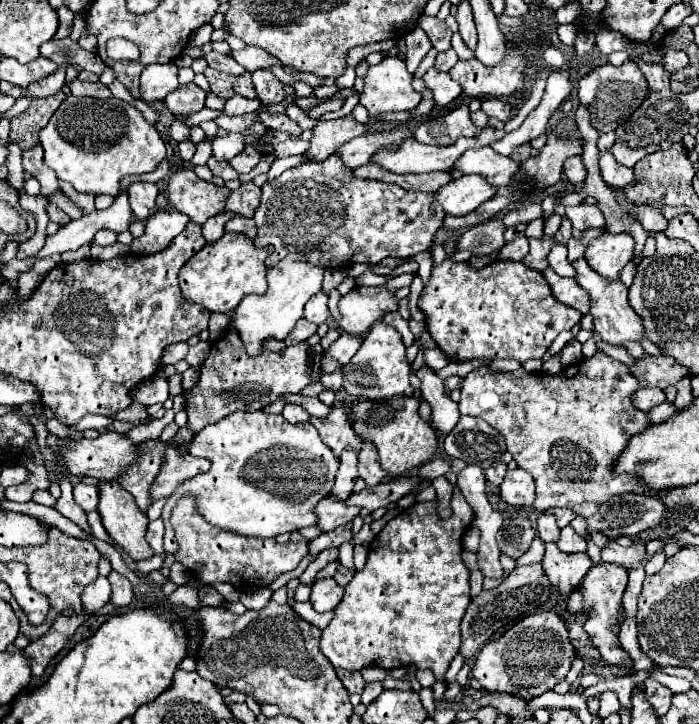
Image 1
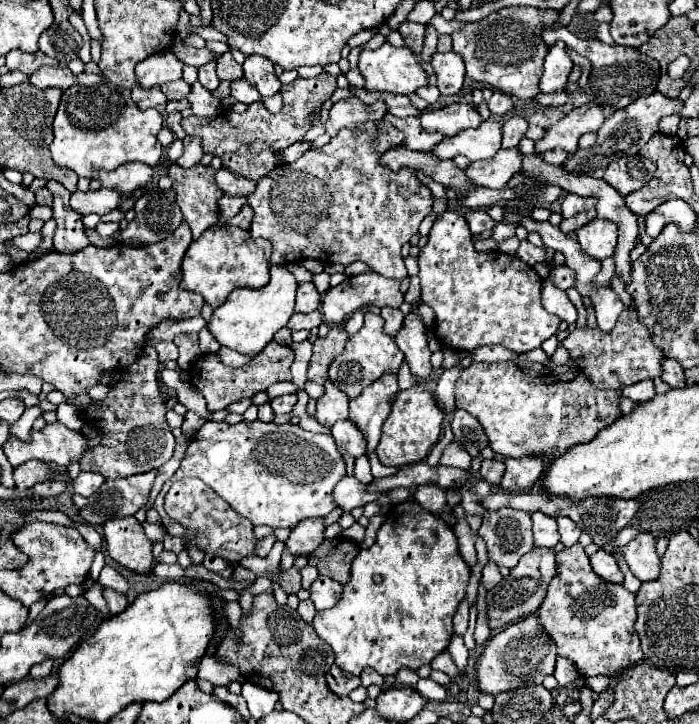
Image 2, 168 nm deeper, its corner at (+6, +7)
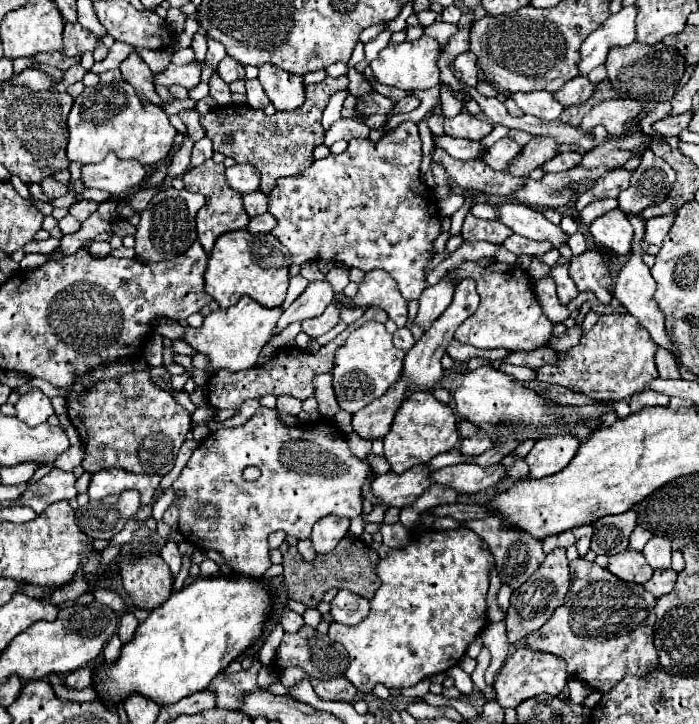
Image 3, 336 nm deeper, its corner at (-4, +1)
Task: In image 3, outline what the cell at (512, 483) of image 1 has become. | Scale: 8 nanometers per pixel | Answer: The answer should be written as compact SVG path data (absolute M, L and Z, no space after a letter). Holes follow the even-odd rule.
M540 438L524 458L530 466L530 478L544 478L568 466L580 446L578 438Z

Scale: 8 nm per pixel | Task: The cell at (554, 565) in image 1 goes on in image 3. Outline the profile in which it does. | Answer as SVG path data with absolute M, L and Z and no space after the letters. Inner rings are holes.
M576 558L570 562L570 594L566 602L552 614L552 618L534 634L528 634L524 640L532 650L542 650L556 654L566 660L568 674L586 682L598 692L610 692L626 674L644 676L650 670L658 668L658 656L654 648L654 602L656 598L644 590L642 584L630 584L614 574L608 568L588 562L586 558Z

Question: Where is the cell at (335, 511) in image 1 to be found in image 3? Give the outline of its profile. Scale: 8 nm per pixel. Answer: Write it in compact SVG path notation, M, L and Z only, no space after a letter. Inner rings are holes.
M414 466L404 474L386 472L372 482L372 496L388 508L410 508L414 500L430 486L430 470L426 466Z

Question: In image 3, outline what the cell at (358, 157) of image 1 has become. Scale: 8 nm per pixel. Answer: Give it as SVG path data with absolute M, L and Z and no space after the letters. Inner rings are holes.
M444 134L444 136L434 136L434 146L446 150L446 152L448 152L452 158L456 158L456 160L474 160L476 156L484 154L484 150L480 148L480 142L450 138L448 134Z

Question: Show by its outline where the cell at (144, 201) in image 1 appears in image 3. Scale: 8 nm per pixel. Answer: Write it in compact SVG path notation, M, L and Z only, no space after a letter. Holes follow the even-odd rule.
M108 154L102 162L82 166L82 182L88 188L100 188L112 196L120 196L126 190L140 186L148 178L146 168L134 160L118 160Z

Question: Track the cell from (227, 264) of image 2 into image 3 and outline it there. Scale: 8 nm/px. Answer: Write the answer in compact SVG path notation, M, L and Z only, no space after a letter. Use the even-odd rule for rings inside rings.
M248 230L226 232L216 240L208 256L204 282L204 290L220 304L220 308L230 308L242 294L248 294L270 308L280 306L288 288L288 256L272 234L250 234Z

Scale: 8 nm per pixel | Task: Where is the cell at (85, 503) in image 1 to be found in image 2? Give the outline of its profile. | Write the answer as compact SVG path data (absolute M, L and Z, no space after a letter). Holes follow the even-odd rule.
M80 472L80 476L72 482L72 488L76 494L82 494L84 498L90 498L92 494L98 492L98 488L104 484L104 476L96 472Z

